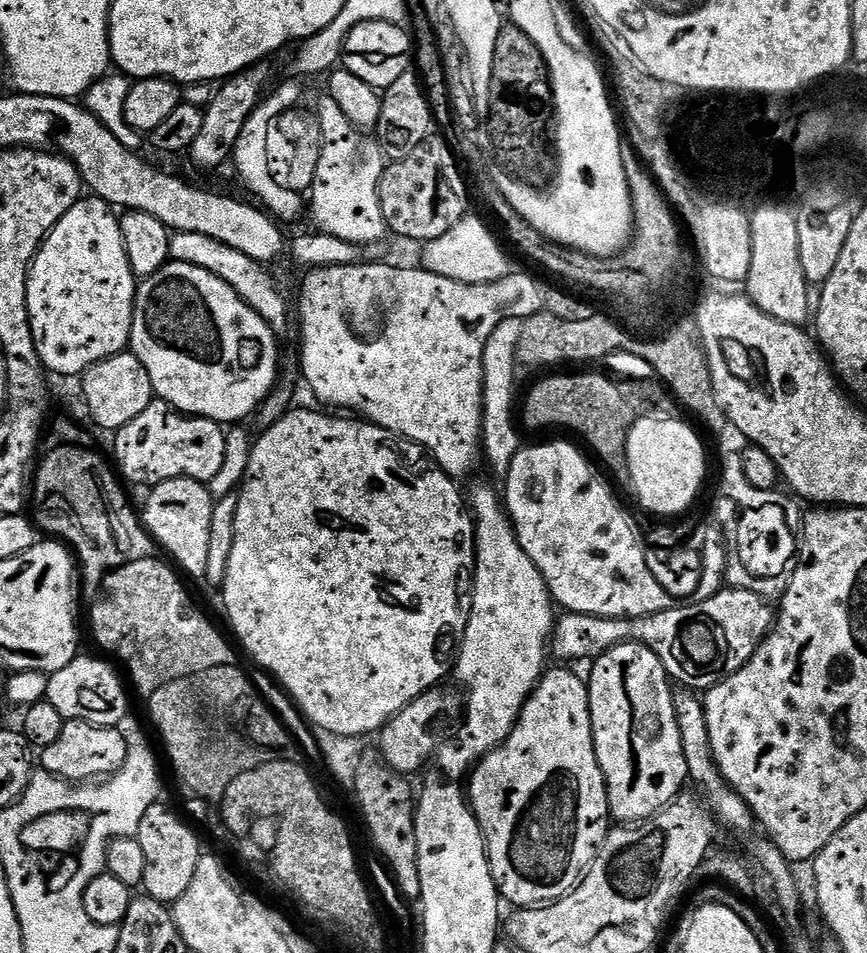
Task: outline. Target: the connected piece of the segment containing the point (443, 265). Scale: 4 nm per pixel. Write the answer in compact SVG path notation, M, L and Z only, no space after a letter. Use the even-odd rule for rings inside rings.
M465 214L453 228L446 230L442 238L427 241L423 245L424 260L422 266L428 272L442 278L456 280L460 284L493 284L496 280L509 275L508 256L500 249L492 232L473 214Z

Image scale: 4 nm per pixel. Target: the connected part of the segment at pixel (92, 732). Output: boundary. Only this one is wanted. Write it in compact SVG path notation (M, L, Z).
M65 720L62 734L58 734L58 739L50 742L50 746L46 746L39 753L39 767L51 776L73 782L92 782L97 778L107 778L126 762L128 736L120 731L119 727L98 726L81 720Z

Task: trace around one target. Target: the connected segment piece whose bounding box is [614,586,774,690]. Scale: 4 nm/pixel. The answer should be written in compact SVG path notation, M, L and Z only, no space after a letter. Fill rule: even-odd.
M728 586L702 602L685 604L685 608L673 606L653 616L618 620L614 624L615 643L645 644L652 648L669 677L677 685L680 683L679 687L684 690L713 688L730 674L742 670L742 666L750 662L764 637L772 631L773 605L746 589Z

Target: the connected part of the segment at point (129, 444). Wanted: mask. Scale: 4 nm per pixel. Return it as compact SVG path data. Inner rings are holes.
M156 398L150 406L146 406L146 410L142 410L142 414L138 414L138 418L134 418L134 422L126 422L126 426L114 433L114 464L119 475L132 484L155 486L170 478L183 476L201 482L212 482L223 470L224 455L228 452L224 432L225 429L214 421L184 415L165 400Z

